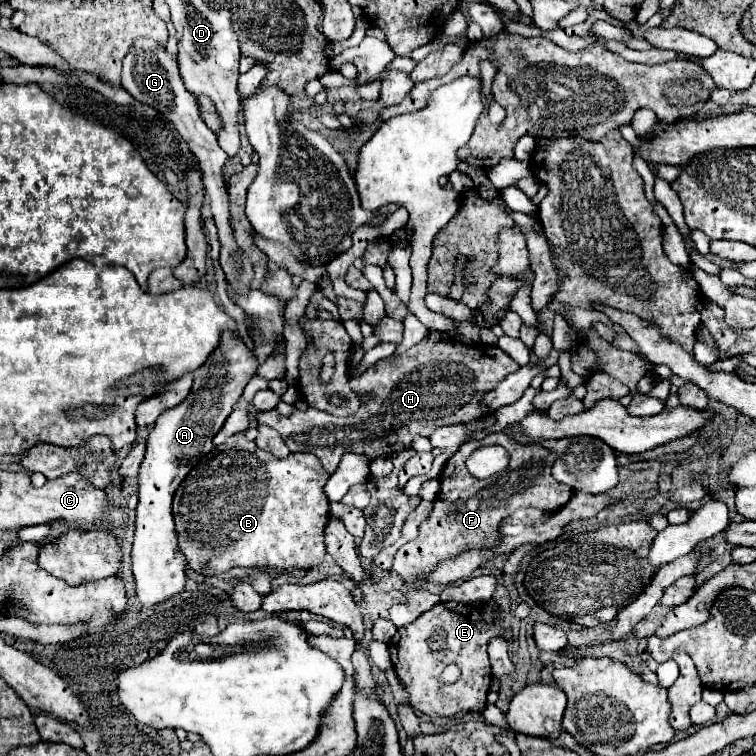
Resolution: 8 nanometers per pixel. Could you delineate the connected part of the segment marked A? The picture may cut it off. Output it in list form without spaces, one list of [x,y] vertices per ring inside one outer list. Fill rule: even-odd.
[[[224,331],[220,345],[212,357],[194,373],[192,393],[188,401],[176,405],[176,409],[164,411],[154,429],[148,435],[146,457],[138,475],[138,507],[136,507],[136,533],[132,547],[132,573],[136,585],[136,597],[144,607],[154,607],[178,593],[186,583],[186,557],[178,549],[178,537],[172,519],[172,497],[182,479],[198,463],[198,459],[214,449],[212,437],[220,431],[226,417],[232,413],[250,377],[256,373],[258,363],[252,351],[240,337]]]

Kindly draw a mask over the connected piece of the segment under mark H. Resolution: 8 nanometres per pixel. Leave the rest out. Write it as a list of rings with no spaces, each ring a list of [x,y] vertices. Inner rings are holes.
[[[428,331],[428,335],[404,355],[380,359],[364,375],[350,379],[350,387],[354,391],[376,393],[376,397],[366,405],[360,405],[354,415],[334,417],[308,407],[306,411],[294,411],[290,417],[282,417],[272,409],[268,413],[258,413],[258,423],[276,429],[292,453],[312,453],[328,473],[334,473],[342,455],[348,451],[366,457],[366,461],[392,457],[410,449],[416,435],[428,437],[428,433],[438,425],[482,419],[490,413],[482,403],[482,397],[518,367],[520,365],[496,345],[456,345],[444,335],[444,331]],[[432,357],[440,359],[440,365],[436,365]]]

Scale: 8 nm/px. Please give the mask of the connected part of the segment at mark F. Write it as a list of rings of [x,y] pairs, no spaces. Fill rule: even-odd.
[[[492,433],[486,439],[474,439],[460,447],[460,451],[446,463],[440,475],[442,485],[440,493],[434,499],[432,513],[422,521],[418,537],[414,541],[408,541],[394,555],[392,569],[410,587],[404,593],[406,601],[390,607],[390,619],[396,627],[408,625],[412,619],[432,609],[440,601],[436,595],[430,595],[426,589],[420,589],[420,583],[424,583],[424,577],[428,577],[434,571],[434,567],[438,567],[442,561],[460,557],[466,551],[484,551],[500,543],[502,535],[498,531],[498,525],[504,517],[508,517],[508,513],[522,507],[538,507],[544,509],[546,513],[552,513],[570,501],[574,491],[560,485],[550,473],[554,461],[556,461],[554,451],[540,445],[520,445],[502,433]],[[492,443],[502,445],[510,453],[510,463],[506,471],[500,471],[480,481],[468,473],[464,461],[478,447]]]

